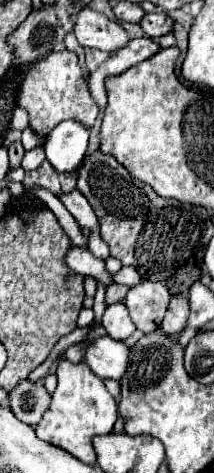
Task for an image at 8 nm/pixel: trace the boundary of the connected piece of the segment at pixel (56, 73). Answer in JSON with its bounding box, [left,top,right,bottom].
[16,49,98,137]

